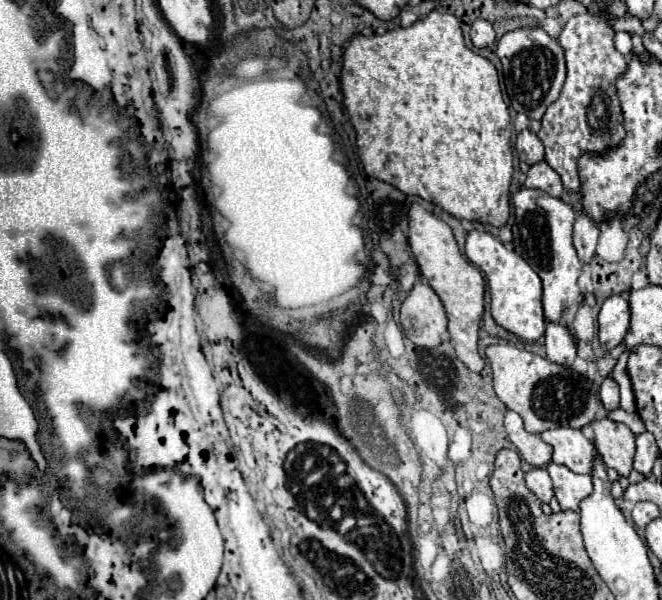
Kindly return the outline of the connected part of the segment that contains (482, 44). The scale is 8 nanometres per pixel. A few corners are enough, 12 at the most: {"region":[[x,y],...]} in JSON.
{"region":[[475,20],[471,42],[487,48],[495,42],[495,30],[487,20]]}

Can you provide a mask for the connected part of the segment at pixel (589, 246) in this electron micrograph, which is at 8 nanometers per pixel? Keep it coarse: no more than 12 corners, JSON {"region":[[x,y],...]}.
{"region":[[585,214],[575,222],[573,244],[583,264],[591,264],[599,228]]}

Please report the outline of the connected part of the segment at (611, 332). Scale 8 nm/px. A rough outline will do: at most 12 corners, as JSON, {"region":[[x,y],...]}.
{"region":[[609,296],[599,310],[599,340],[613,350],[627,336],[629,302]]}

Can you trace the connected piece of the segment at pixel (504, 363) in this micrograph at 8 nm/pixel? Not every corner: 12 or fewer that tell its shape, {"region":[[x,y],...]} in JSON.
{"region":[[509,344],[487,346],[495,394],[541,434],[607,418],[593,382]]}

